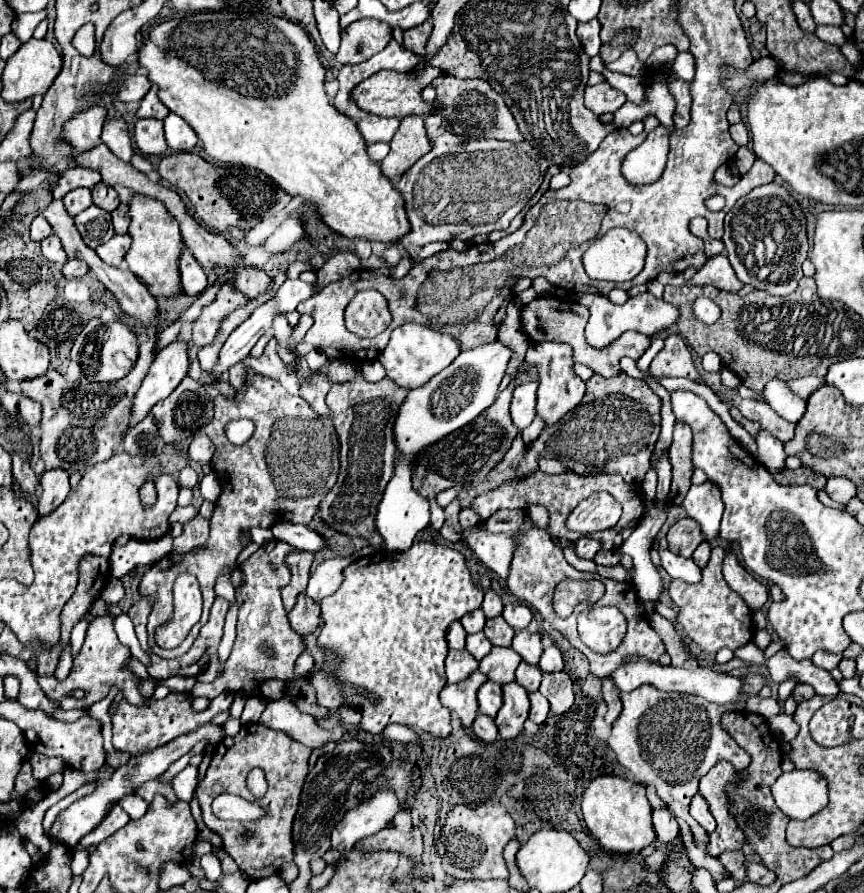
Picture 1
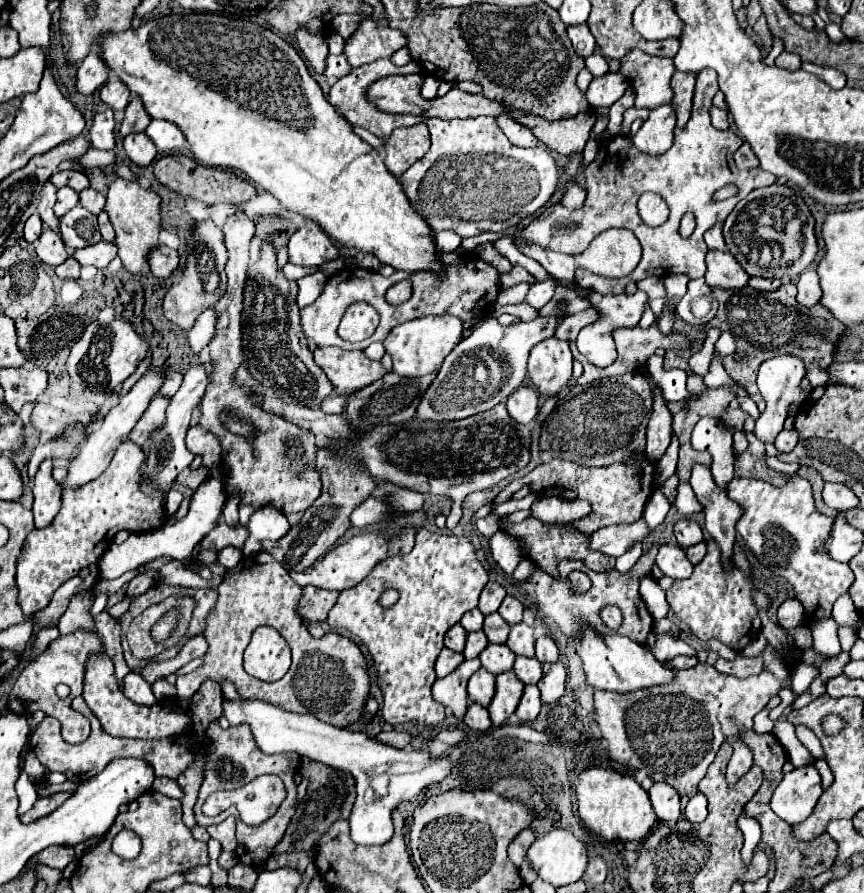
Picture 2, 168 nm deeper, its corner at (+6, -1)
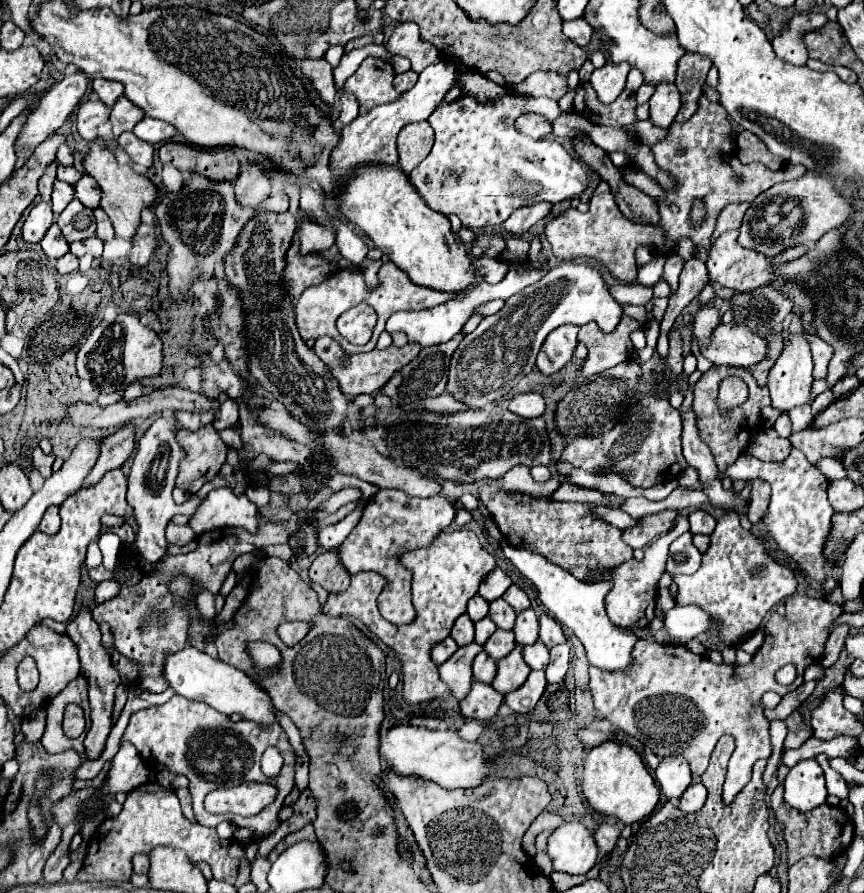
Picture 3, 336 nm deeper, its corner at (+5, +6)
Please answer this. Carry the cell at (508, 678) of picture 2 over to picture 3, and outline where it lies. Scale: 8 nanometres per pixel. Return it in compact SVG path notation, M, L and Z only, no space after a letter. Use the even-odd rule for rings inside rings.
M515 646L515 650L509 656L501 658L497 662L497 676L493 680L493 688L505 696L505 694L517 690L519 686L523 686L529 672L531 670L527 668L527 664L521 656L521 646Z

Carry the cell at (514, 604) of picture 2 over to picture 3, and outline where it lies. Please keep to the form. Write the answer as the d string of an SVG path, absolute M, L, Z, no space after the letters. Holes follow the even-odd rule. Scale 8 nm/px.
M515 584L507 588L507 592L503 594L503 600L505 600L517 614L529 608L529 598L527 598L527 594L525 594L521 588L517 588Z

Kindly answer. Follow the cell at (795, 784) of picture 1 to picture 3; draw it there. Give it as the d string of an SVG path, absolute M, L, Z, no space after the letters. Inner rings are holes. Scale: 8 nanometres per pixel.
M801 760L797 766L793 766L785 778L785 802L799 810L809 812L811 808L817 808L825 804L827 800L827 788L821 766L811 760Z

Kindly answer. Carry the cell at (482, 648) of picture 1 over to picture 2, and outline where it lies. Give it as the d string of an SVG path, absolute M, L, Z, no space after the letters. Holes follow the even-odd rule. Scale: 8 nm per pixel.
M474 631L474 633L468 633L468 641L466 641L466 647L464 647L464 657L466 659L474 659L480 655L480 651L488 645L488 639L484 635L484 631Z

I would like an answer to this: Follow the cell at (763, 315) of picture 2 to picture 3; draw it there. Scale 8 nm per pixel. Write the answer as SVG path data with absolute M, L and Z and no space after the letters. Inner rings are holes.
M765 284L757 290L751 290L751 292L737 292L733 294L729 300L729 308L735 312L733 316L733 322L739 324L739 326L745 326L749 328L753 334L761 336L763 340L767 340L767 356L763 362L757 362L753 364L751 368L747 368L755 382L763 388L767 384L767 372L771 368L771 364L775 362L775 358L779 356L779 352L783 350L783 342L785 342L785 334L783 334L783 320L787 318L787 314L793 310L793 302L789 296L785 296L783 292L779 292L777 288L773 288L773 284Z

